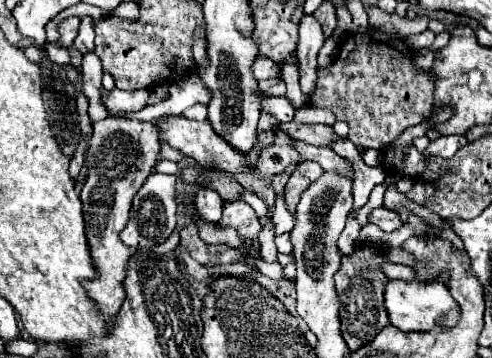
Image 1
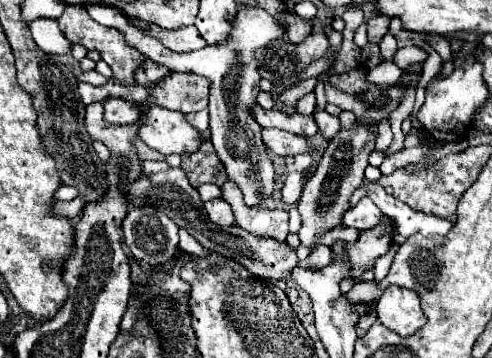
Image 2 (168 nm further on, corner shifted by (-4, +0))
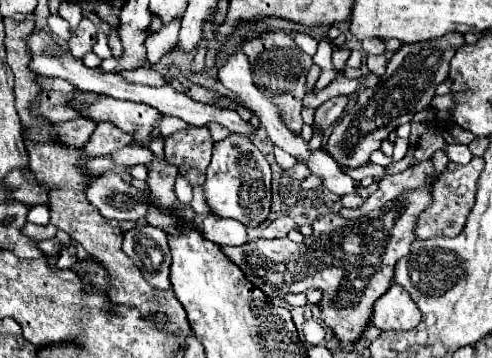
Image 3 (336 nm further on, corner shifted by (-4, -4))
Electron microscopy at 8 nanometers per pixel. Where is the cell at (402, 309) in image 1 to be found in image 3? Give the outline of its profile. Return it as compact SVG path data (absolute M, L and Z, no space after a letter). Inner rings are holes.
M396 282L374 304L374 324L380 330L412 330L420 324L422 314L410 294Z

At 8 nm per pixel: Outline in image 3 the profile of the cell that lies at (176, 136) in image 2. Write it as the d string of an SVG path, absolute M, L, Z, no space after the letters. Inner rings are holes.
M86 96L86 100L74 98L70 102L74 108L82 112L82 116L92 118L96 122L100 120L110 120L124 132L130 132L134 136L134 142L154 142L156 138L152 136L154 124L162 122L164 114L158 112L154 106L148 104L138 104L130 100L116 100L110 96L100 96L94 100L94 96Z

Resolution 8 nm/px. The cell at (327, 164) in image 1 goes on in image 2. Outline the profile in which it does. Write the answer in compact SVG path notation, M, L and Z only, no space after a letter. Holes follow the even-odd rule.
M262 128L262 140L274 154L280 154L280 156L314 152L314 146L310 140L306 140L302 136L288 134L288 132L278 130L278 128Z

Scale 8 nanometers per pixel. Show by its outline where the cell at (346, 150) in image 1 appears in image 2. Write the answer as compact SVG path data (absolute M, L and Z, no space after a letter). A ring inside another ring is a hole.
M314 112L316 124L320 128L320 132L326 136L326 140L332 140L332 136L340 130L340 120L336 116L330 116L328 112Z

